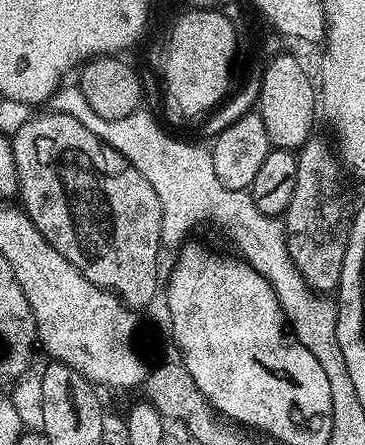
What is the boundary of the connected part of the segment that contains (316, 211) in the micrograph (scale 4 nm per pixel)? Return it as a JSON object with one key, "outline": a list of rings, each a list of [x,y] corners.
{"outline":[[[318,136],[308,138],[297,151],[297,184],[287,213],[282,215],[287,230],[289,256],[301,276],[315,292],[335,292],[347,251],[349,210],[343,203],[343,186],[339,183],[341,163],[336,151]]]}

